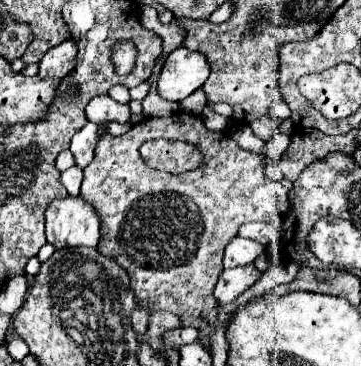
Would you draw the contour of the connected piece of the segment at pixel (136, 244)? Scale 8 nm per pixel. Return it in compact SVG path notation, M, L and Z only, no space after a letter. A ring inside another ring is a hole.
M176 112L166 118L144 118L134 124L122 136L104 136L96 146L96 156L90 166L84 168L84 182L80 188L82 198L90 202L102 216L102 236L98 252L116 260L130 272L130 286L136 296L136 308L132 310L132 326L144 334L152 312L172 312L180 318L180 326L192 326L200 330L198 342L210 350L210 336L216 330L218 300L214 298L214 286L222 272L222 252L230 238L238 234L238 228L246 222L272 222L276 210L286 212L286 188L266 176L262 160L242 150L228 134L210 132L204 128L200 116ZM155 139L187 141L198 146L204 164L192 172L168 174L148 168L138 154L142 142Z

